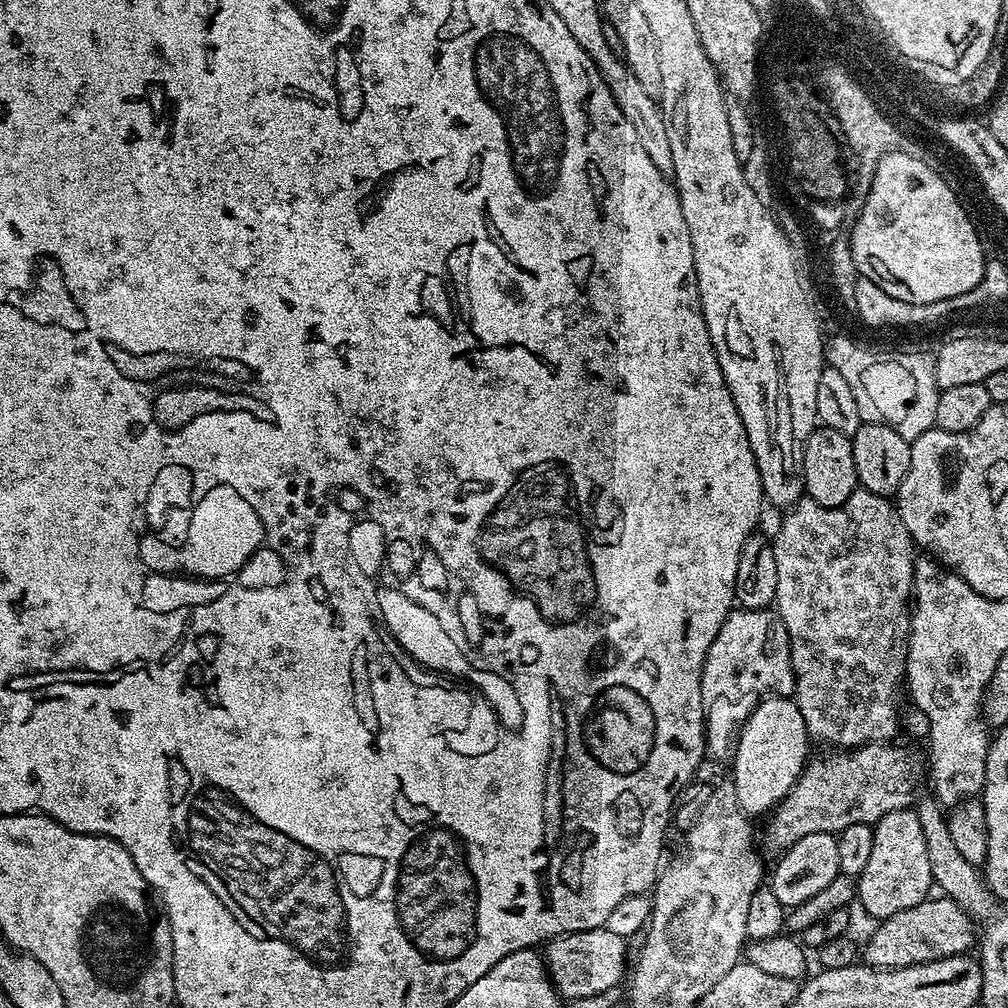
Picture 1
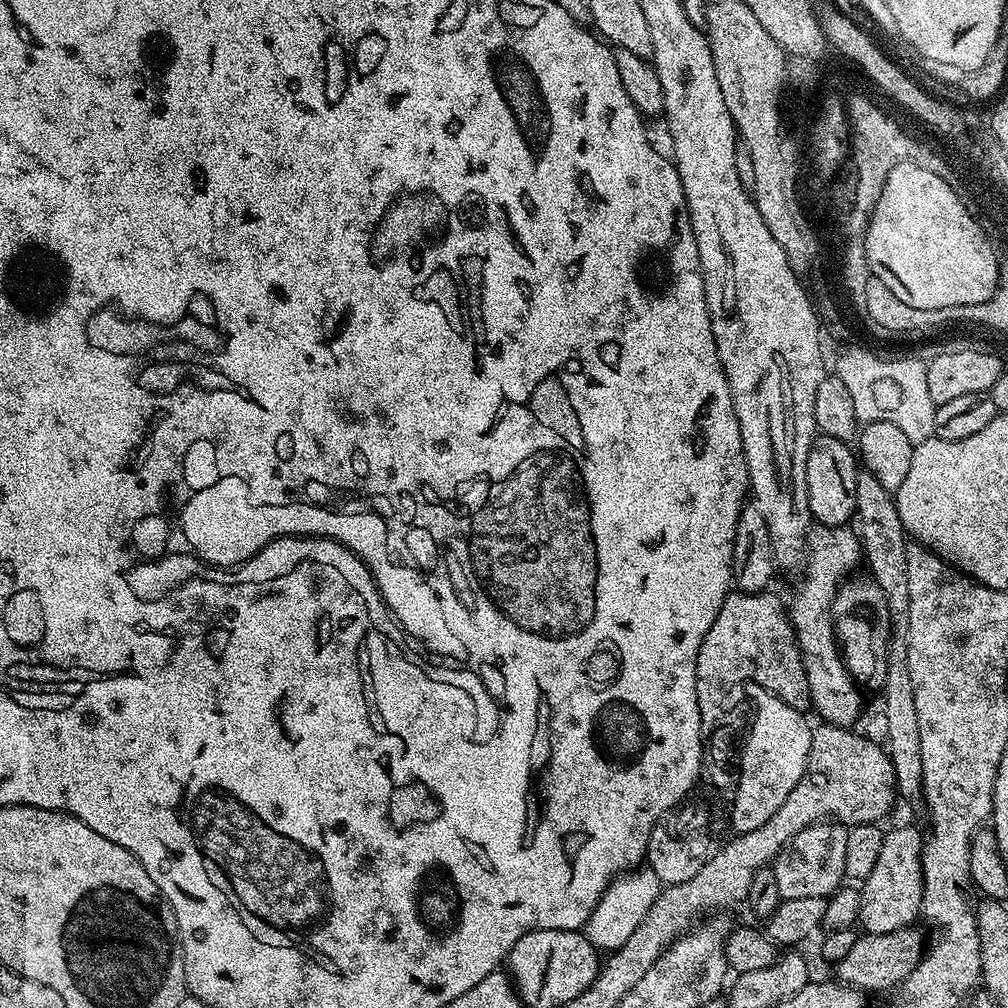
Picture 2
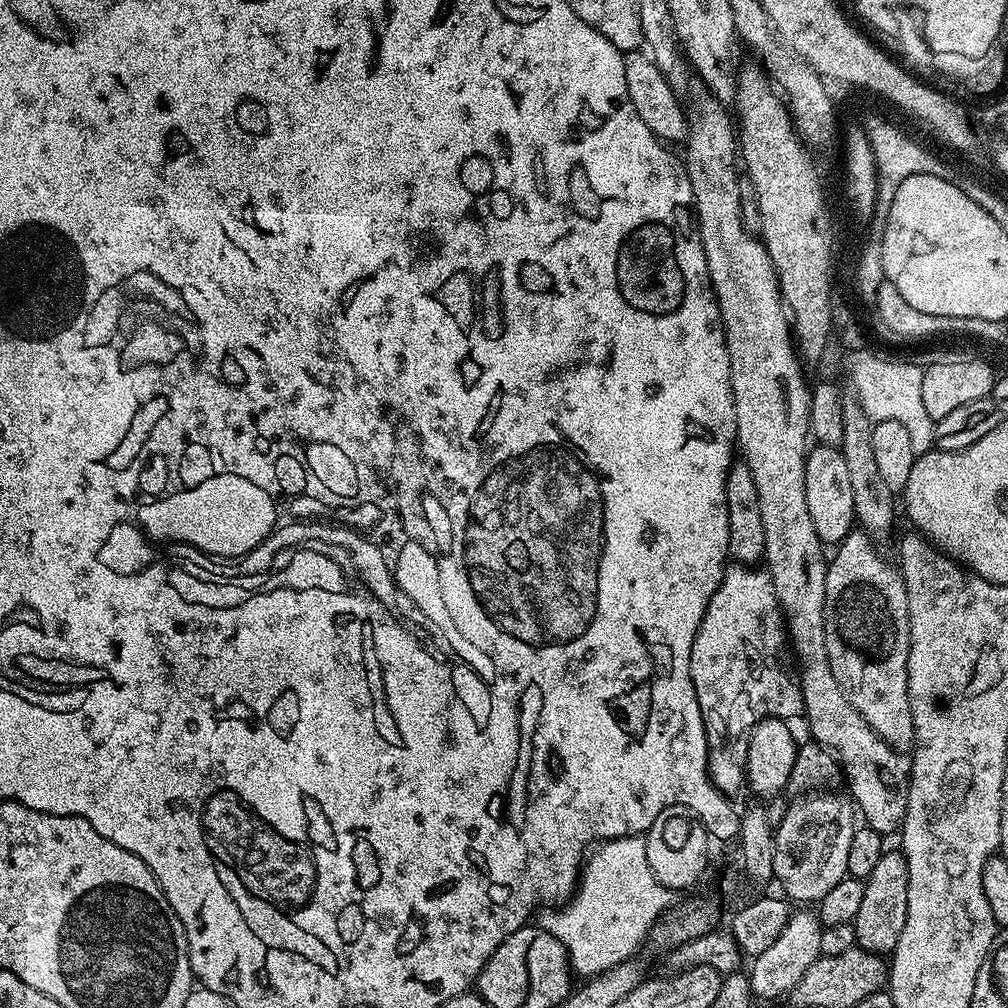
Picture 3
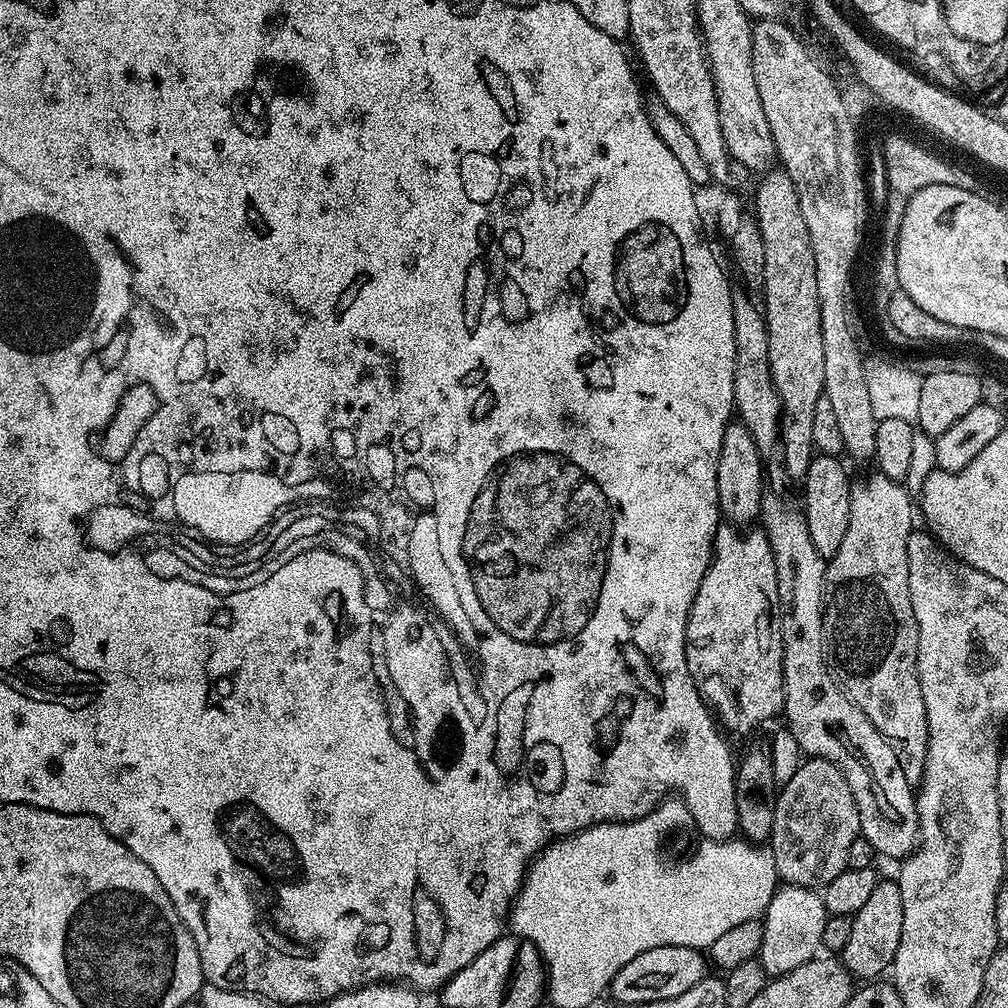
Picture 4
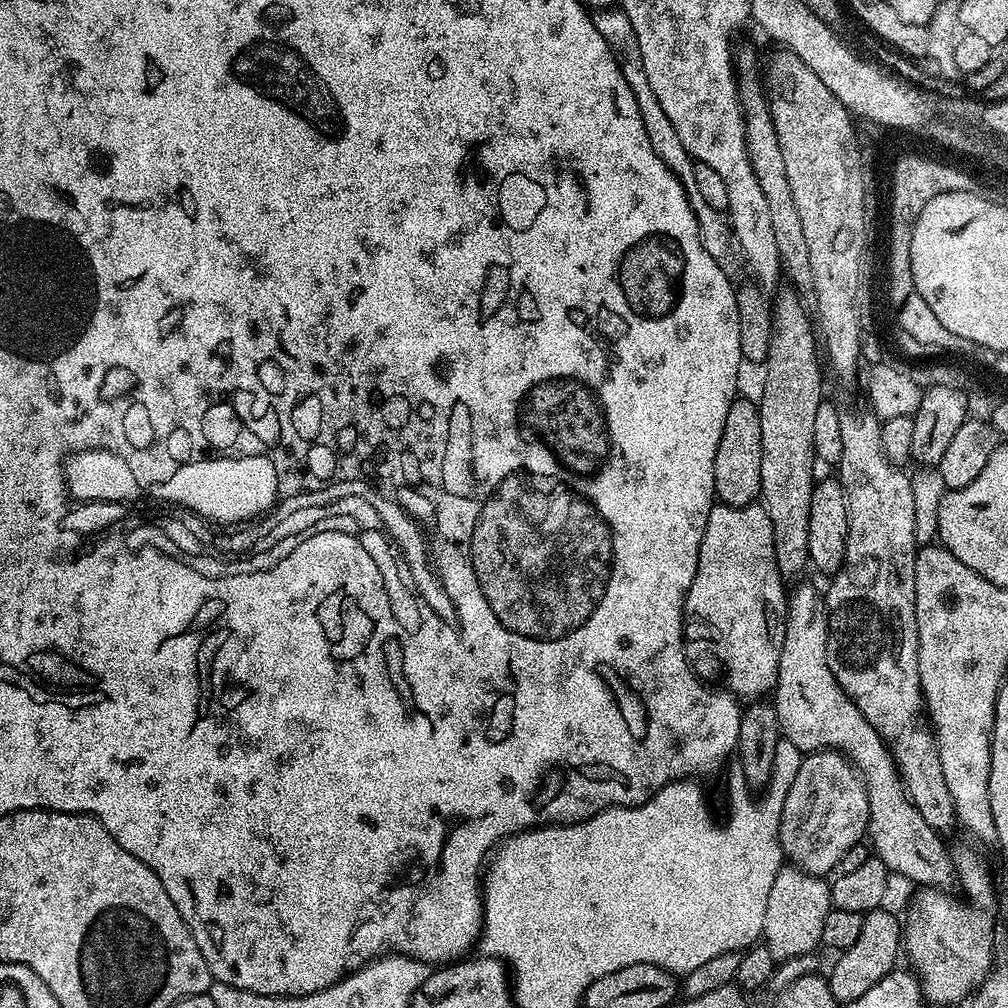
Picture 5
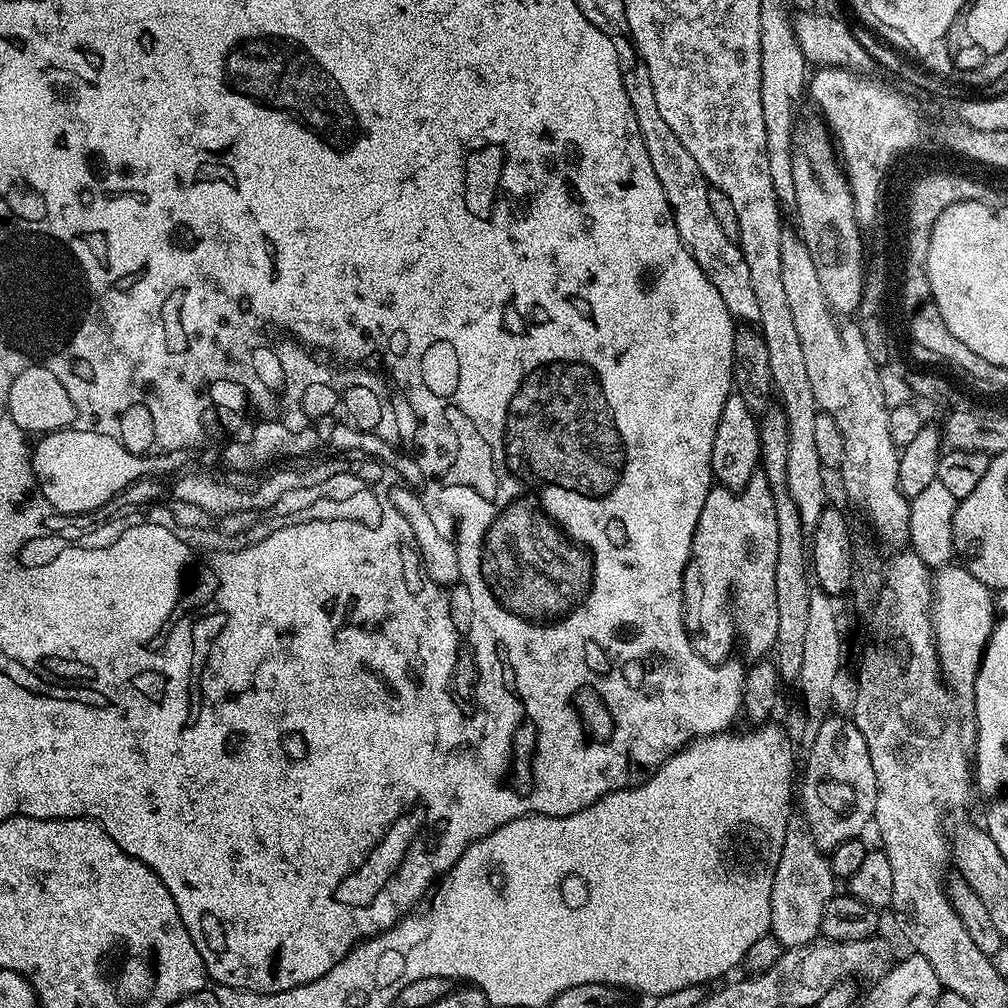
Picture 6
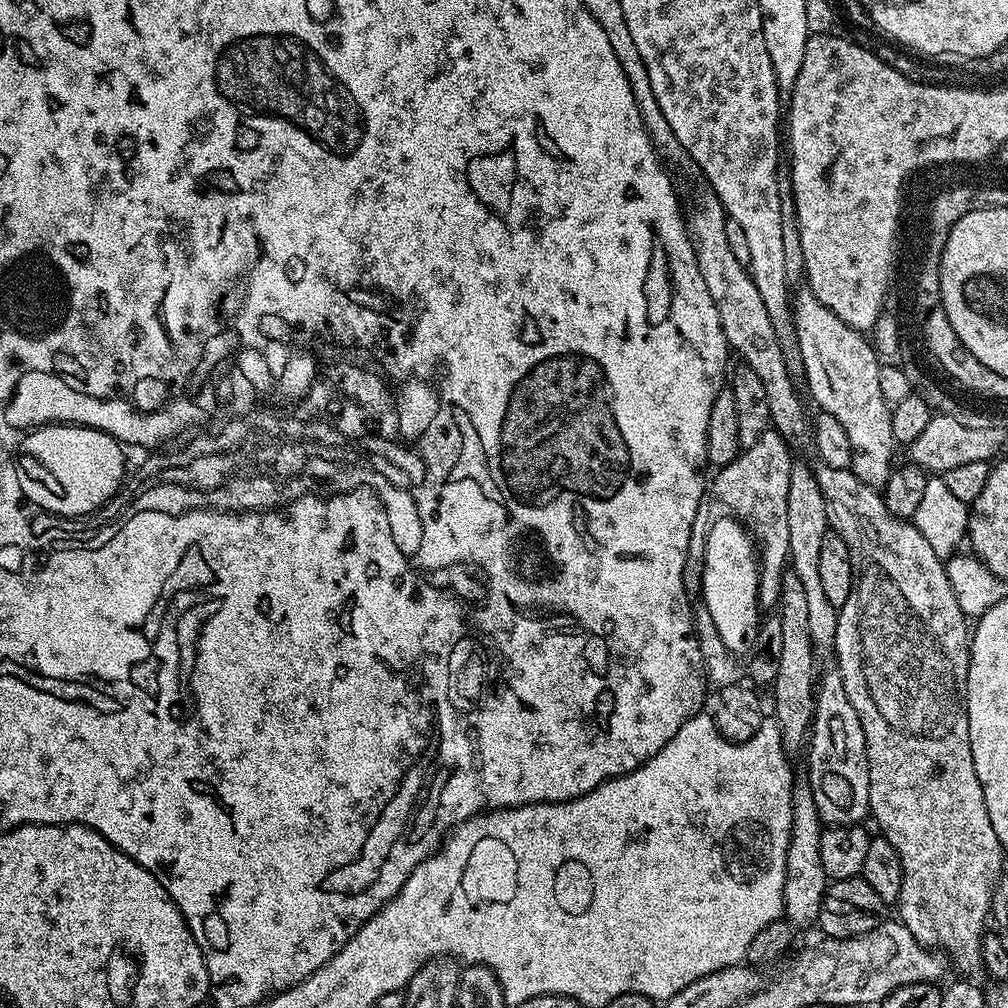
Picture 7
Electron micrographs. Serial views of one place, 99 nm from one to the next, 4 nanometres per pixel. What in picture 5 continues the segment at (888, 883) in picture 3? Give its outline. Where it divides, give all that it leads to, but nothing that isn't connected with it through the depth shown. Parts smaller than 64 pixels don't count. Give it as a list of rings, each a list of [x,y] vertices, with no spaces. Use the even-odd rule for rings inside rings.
[[[878,907],[872,912],[863,913],[862,930],[854,946],[839,953],[835,957],[836,965],[833,966],[832,973],[827,973],[827,982],[841,1005],[847,1006],[854,1002],[854,998],[862,998],[870,986],[882,982],[882,978],[886,978],[886,974],[897,967],[896,959],[902,956],[902,924],[884,911],[883,907]]]

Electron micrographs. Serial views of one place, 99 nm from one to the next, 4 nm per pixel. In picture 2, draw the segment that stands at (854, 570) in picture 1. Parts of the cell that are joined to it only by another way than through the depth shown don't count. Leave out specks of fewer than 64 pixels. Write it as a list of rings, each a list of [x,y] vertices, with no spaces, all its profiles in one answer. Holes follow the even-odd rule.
[[[816,526],[809,531],[806,559],[802,565],[804,577],[796,588],[796,593],[790,600],[790,619],[792,629],[796,632],[796,645],[800,648],[800,657],[804,663],[804,669],[810,682],[810,694],[812,695],[812,708],[820,715],[819,719],[826,724],[837,724],[840,728],[852,728],[855,720],[860,716],[860,692],[844,659],[840,657],[840,646],[836,642],[836,632],[832,628],[832,603],[836,597],[836,589],[853,575],[852,572],[862,564],[862,549],[860,538],[851,527],[826,528]]]

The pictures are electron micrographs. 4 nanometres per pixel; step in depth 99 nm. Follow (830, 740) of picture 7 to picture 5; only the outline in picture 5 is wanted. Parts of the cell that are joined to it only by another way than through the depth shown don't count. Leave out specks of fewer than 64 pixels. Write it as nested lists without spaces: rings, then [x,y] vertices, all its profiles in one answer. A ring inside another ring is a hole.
[[[835,750],[807,753],[800,761],[794,786],[790,786],[790,794],[786,794],[786,806],[782,806],[780,815],[780,845],[785,857],[811,876],[824,878],[829,875],[827,872],[835,873],[840,867],[842,854],[865,839],[869,814],[868,789],[844,753]]]

